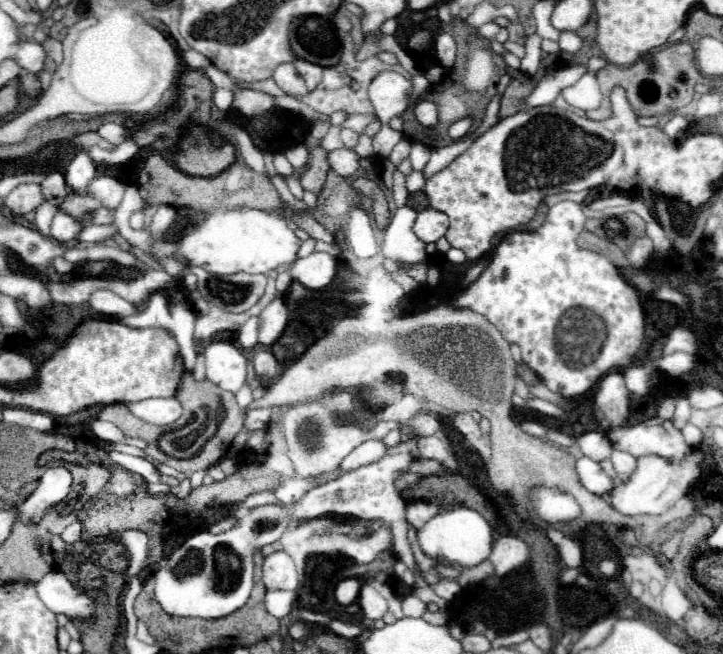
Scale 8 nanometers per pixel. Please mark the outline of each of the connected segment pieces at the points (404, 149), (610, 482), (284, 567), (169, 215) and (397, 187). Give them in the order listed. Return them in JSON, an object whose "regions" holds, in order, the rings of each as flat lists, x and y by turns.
{"regions":[[[402,139,402,141,392,149,390,161,392,161,394,165,398,165,402,159,408,157,408,153,410,153,410,141,408,141,408,139]],[[582,457,582,459,576,461,576,471,578,471,580,483,588,491,592,491,596,495,602,495,604,497,604,495,608,495,616,487,616,481,612,477,608,477,602,471,602,467,596,461,588,459,588,457]],[[284,551,272,553,264,559,262,579,264,579,264,585,268,591,276,591,276,589,296,591,300,585,296,569,294,569,294,561]],[[160,205,158,211,156,211,156,215,152,217,152,223,150,223,148,231,152,235,160,237,160,235,164,235,170,229,170,225,174,223,174,219,176,219,176,209,172,205]],[[394,173,394,187,392,187,392,193,394,193,394,201,396,205,404,205,406,199,408,199,408,189,406,189,406,177,402,173]]]}

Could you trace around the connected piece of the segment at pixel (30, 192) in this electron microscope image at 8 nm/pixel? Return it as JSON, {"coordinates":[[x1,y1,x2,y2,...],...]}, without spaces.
{"coordinates":[[26,183,18,185,4,201,4,205,14,213,14,215,26,215,34,211,40,203,44,203,44,195,40,191,40,185]]}

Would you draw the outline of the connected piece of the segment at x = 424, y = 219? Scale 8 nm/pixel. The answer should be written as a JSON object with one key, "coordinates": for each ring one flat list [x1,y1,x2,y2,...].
{"coordinates":[[424,209,422,213,418,213,414,233,418,233,418,237,422,237,422,241,434,243,446,231,448,231,448,215,446,213,436,211,436,209]]}

